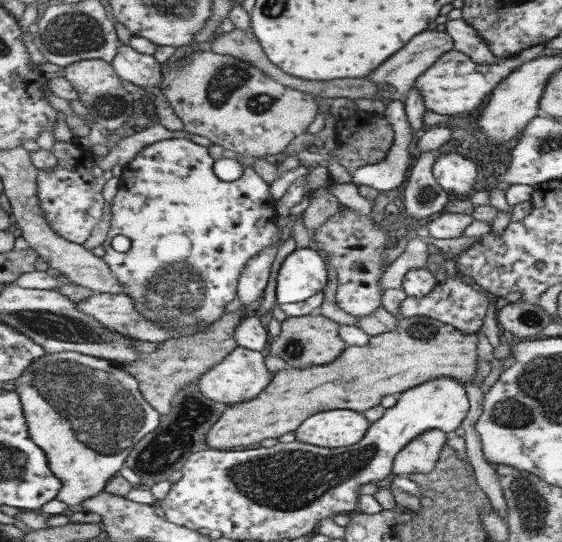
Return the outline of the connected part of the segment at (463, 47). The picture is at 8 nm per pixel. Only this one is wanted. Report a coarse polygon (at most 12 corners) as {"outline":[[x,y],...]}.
{"outline":[[462,19],[448,20],[454,49],[472,62],[500,60],[490,53],[476,28]]}

